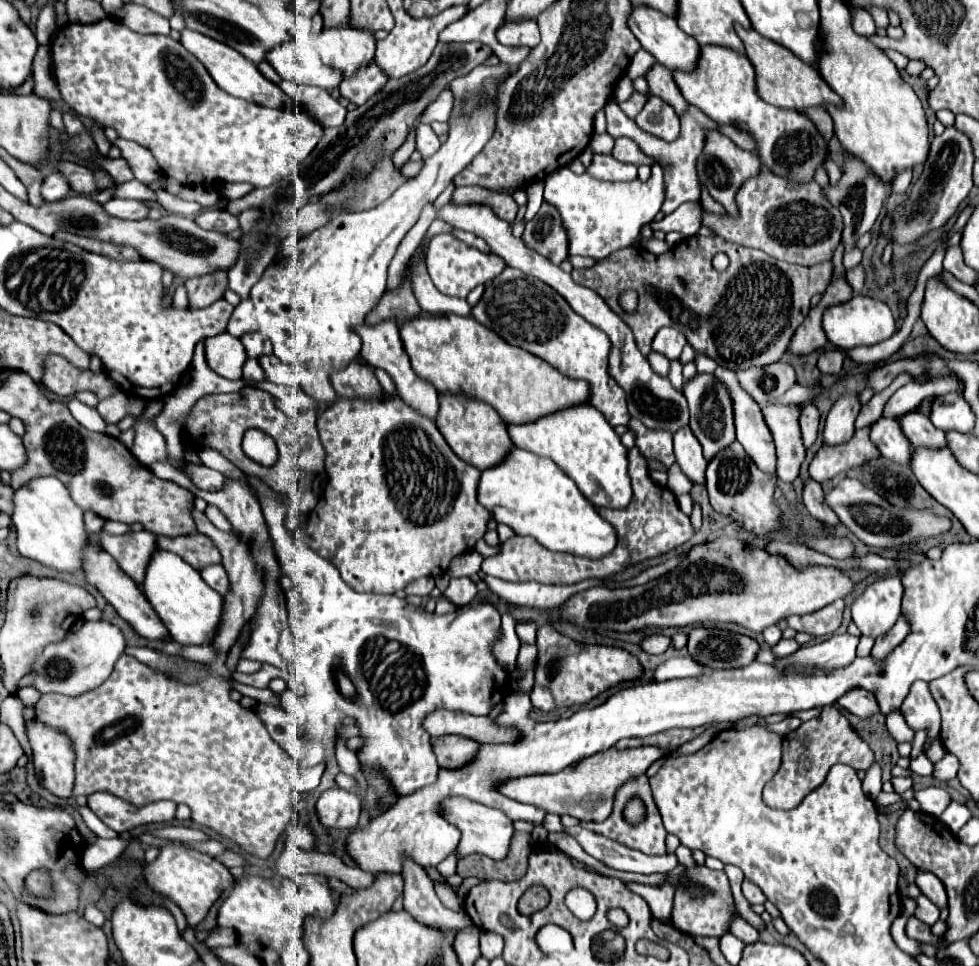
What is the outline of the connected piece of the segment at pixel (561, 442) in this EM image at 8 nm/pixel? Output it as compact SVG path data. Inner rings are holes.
M576 405L570 409L564 409L554 415L546 415L534 423L526 425L508 425L510 439L514 441L516 447L526 449L534 455L548 457L552 459L574 483L578 489L584 493L588 501L592 501L596 507L606 507L606 509L624 509L632 501L632 485L628 477L628 449L622 445L620 435L614 431L612 425L608 425L606 417L592 405Z

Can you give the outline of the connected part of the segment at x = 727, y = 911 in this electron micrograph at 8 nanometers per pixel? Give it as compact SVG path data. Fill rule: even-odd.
M694 867L688 871L688 877L704 887L708 887L712 893L702 895L692 889L676 891L674 897L674 911L672 911L672 925L684 933L698 935L698 937L722 937L726 933L726 925L732 921L734 913L734 899L730 893L728 877L724 871L712 871L708 867Z

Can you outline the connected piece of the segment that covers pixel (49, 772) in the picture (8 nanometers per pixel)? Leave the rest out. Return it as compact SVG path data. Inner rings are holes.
M36 719L26 723L26 733L40 783L56 797L70 797L74 787L72 739L66 733L60 733L60 729L42 725L42 721Z

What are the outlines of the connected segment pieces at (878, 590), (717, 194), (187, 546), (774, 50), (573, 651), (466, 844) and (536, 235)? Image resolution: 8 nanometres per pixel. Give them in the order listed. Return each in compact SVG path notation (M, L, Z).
M890 575L874 581L863 595L854 599L852 621L858 625L862 635L876 639L892 629L900 617L902 591L900 577Z
M710 131L706 137L706 145L704 145L704 153L698 159L698 177L702 181L702 185L708 189L708 193L724 205L724 209L728 209L730 215L738 217L738 209L736 209L736 193L740 191L740 185L744 185L744 181L756 177L760 173L760 161L756 157L756 153L750 151L740 151L738 145L734 145L732 141L728 141L728 137L724 137L722 133L714 133Z
M202 533L194 535L184 535L184 537L158 537L156 539L158 547L164 551L174 551L178 553L186 563L190 563L194 569L204 569L208 565L220 565L222 557L216 545L212 543L210 537Z
M736 25L736 33L746 45L746 57L752 61L756 69L756 89L766 103L772 103L782 109L794 109L794 111L806 111L818 105L826 107L828 103L836 107L842 105L842 97L828 87L828 83L820 77L820 73L810 65L806 65L804 61L800 61L792 51L762 37L754 29L742 29L740 25Z
M552 625L538 627L536 633L536 681L530 691L530 701L536 709L552 711L556 707L572 707L584 705L606 689L622 683L640 679L644 669L640 661L622 647L606 647L606 645L584 645L574 639L558 633Z
M450 797L442 803L442 813L452 825L456 825L462 831L462 839L458 845L458 857L466 857L470 853L480 853L480 855L486 855L496 861L506 859L514 829L512 829L512 821L502 811L486 807L486 805L470 801L470 799L464 799L464 797Z
M546 201L534 219L528 221L522 239L530 249L552 259L554 265L560 265L568 257L568 233L564 233L564 225L560 221L560 213L556 213L556 207L548 205Z

